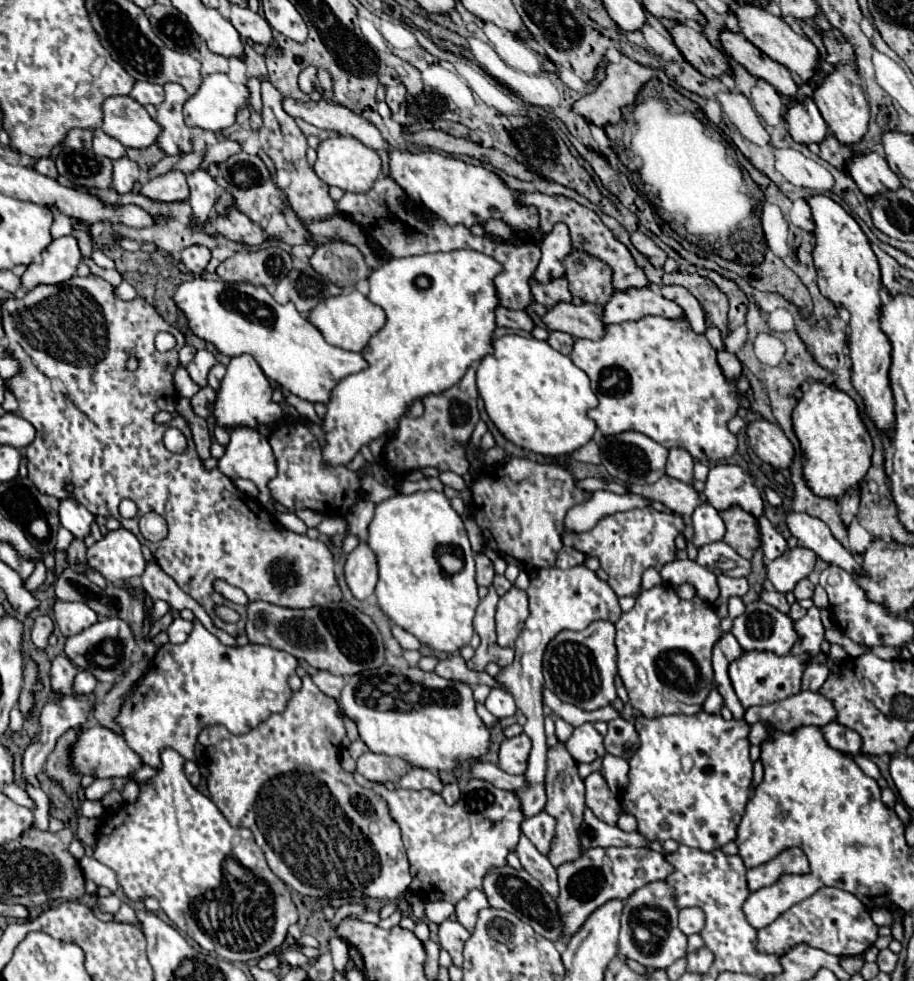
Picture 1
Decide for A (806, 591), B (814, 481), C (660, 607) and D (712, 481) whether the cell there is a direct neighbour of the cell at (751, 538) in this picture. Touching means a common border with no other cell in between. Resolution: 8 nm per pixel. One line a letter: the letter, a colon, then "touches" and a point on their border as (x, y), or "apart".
A: apart
B: apart
C: apart
D: touches (740, 507)

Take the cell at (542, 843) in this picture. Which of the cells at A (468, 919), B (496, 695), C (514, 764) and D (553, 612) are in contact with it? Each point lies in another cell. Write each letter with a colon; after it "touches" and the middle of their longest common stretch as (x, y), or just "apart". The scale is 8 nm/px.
A: apart
B: apart
C: apart
D: touches (533, 815)

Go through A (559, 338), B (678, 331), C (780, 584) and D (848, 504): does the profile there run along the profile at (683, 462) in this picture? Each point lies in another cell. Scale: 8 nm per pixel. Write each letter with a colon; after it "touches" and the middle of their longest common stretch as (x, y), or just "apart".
A: apart
B: touches (685, 450)
C: apart
D: apart

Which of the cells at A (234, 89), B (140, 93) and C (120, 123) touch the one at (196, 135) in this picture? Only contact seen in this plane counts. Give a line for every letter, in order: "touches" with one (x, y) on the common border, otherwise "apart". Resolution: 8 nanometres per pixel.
A: touches (184, 118)
B: touches (163, 96)
C: touches (160, 130)

